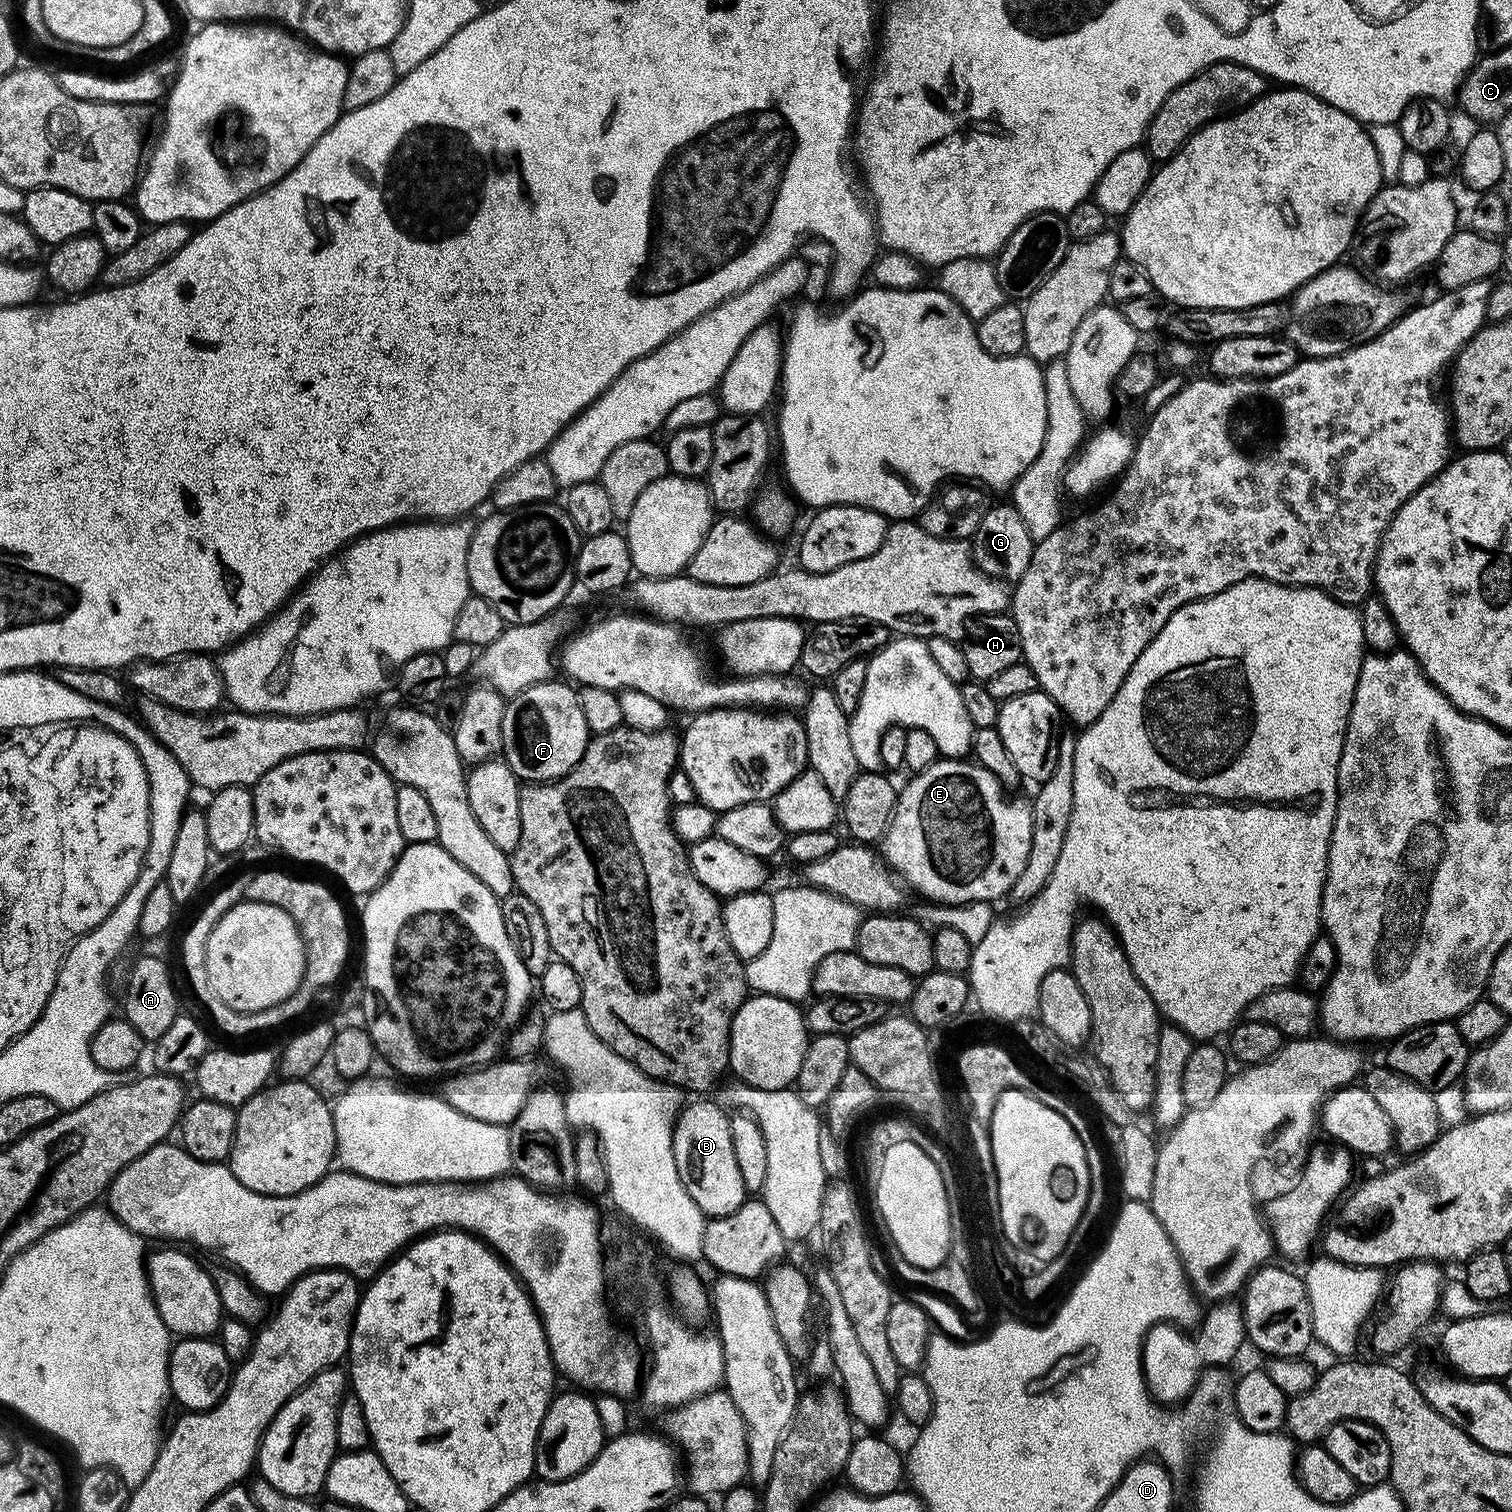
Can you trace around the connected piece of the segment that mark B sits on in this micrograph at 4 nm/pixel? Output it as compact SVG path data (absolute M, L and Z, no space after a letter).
M696 1098L688 1109L681 1111L674 1120L670 1137L670 1160L674 1171L682 1178L686 1194L694 1198L698 1210L705 1217L734 1214L749 1195L742 1182L738 1161L734 1158L734 1142L730 1142L730 1116L708 1098Z

